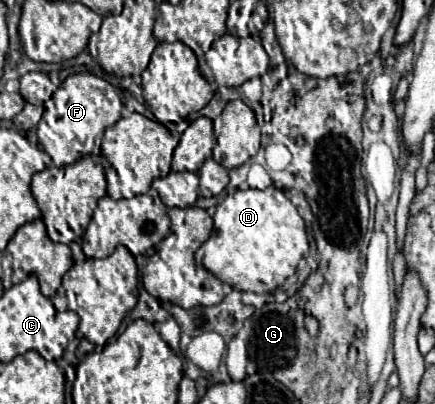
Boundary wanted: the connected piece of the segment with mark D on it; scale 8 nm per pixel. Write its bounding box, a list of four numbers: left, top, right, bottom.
[195,186,307,294]

